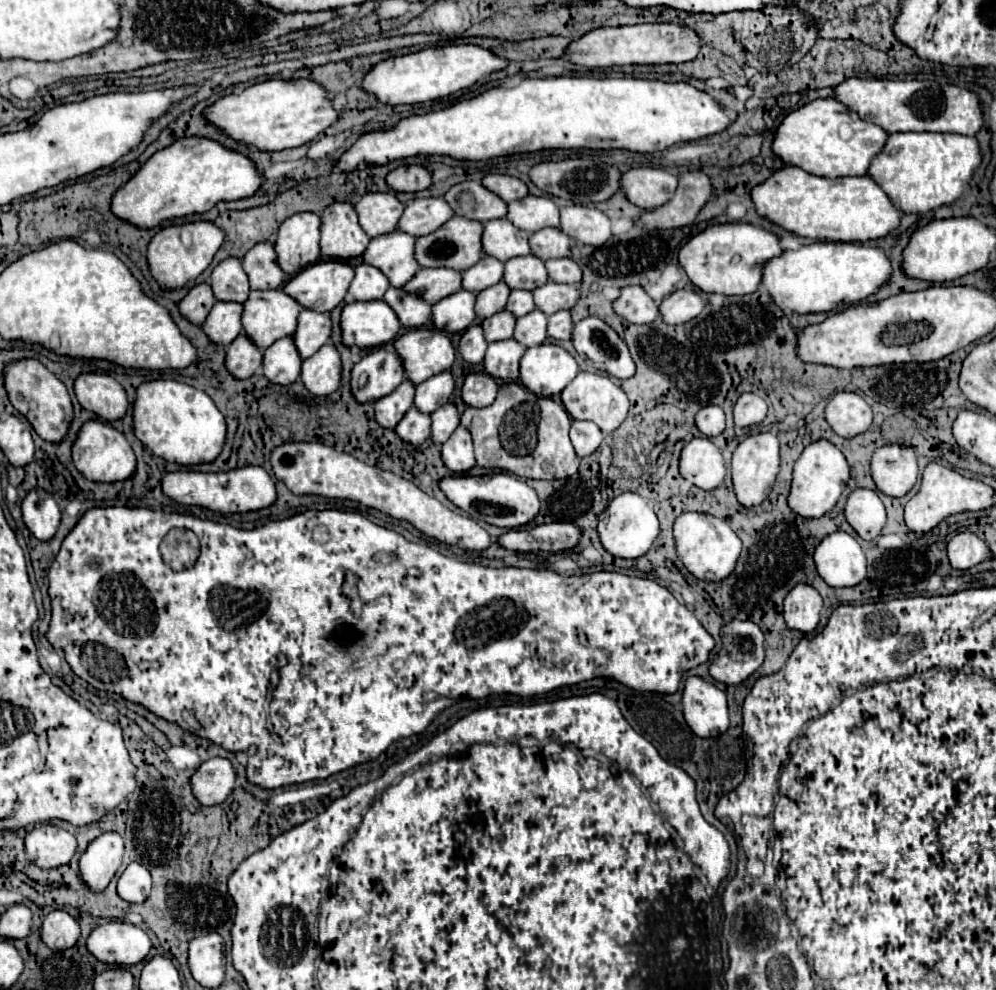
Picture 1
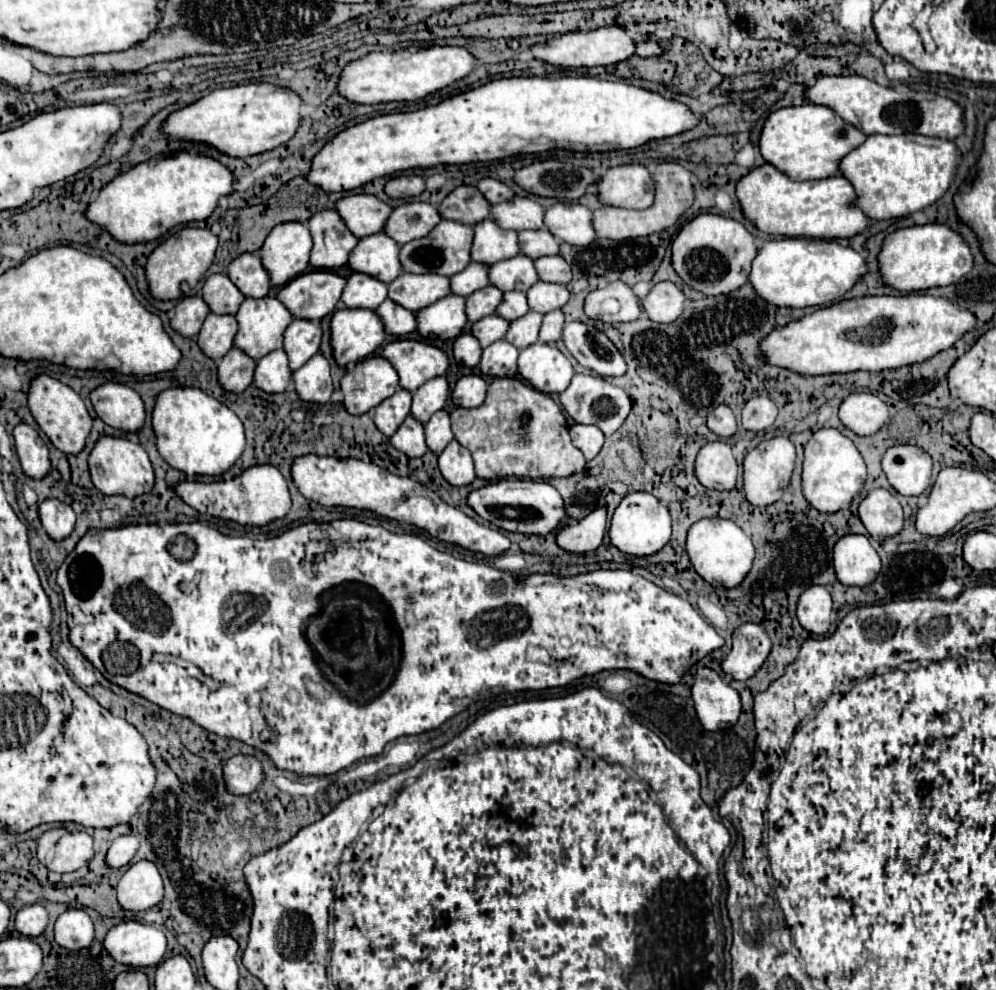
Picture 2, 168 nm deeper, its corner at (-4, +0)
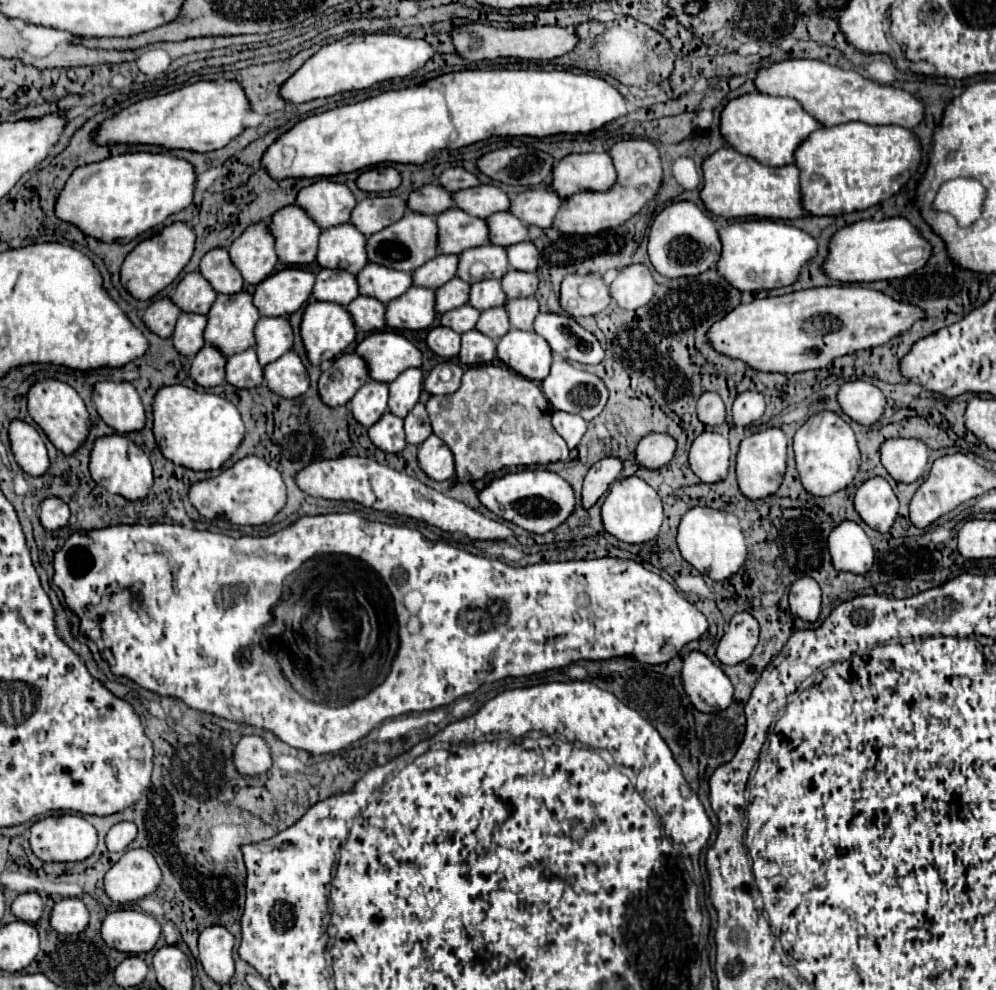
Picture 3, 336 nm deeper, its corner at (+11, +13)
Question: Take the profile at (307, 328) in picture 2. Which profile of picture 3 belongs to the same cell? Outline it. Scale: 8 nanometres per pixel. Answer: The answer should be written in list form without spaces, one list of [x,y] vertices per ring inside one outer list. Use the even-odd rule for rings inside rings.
[[[260,317],[260,325],[256,325],[256,355],[262,367],[276,361],[286,351],[290,351],[292,341],[294,341],[294,335],[286,317]]]

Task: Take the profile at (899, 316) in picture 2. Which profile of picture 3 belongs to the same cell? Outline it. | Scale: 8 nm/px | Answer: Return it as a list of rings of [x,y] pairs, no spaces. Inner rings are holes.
[[[832,285],[740,303],[736,309],[732,309],[732,313],[728,313],[728,317],[722,317],[720,321],[716,321],[716,325],[710,325],[706,337],[716,353],[724,357],[738,359],[756,371],[788,375],[810,369],[824,369],[836,357],[888,343],[890,339],[908,331],[916,319],[924,319],[922,309],[894,301],[880,291],[862,285]]]

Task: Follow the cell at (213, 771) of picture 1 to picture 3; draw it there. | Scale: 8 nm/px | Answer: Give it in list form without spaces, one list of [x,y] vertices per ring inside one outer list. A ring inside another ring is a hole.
[[[260,735],[242,737],[234,749],[234,765],[244,775],[260,775],[272,767],[272,751]]]

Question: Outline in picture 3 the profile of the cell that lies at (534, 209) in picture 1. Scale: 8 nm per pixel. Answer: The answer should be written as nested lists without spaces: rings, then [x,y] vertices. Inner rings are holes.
[[[476,185],[472,189],[460,189],[452,193],[452,201],[458,209],[472,213],[474,217],[488,217],[496,211],[508,211],[510,199],[494,185]]]

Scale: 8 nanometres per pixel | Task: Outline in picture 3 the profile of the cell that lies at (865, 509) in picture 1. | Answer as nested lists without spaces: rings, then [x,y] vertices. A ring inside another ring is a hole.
[[[872,477],[858,487],[854,507],[866,525],[886,533],[894,525],[900,505],[890,483],[884,477]]]

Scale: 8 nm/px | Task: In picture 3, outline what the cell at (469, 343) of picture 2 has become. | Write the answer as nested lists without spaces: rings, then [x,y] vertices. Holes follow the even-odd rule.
[[[432,327],[426,335],[426,343],[432,353],[452,359],[460,353],[460,335],[448,327]]]

